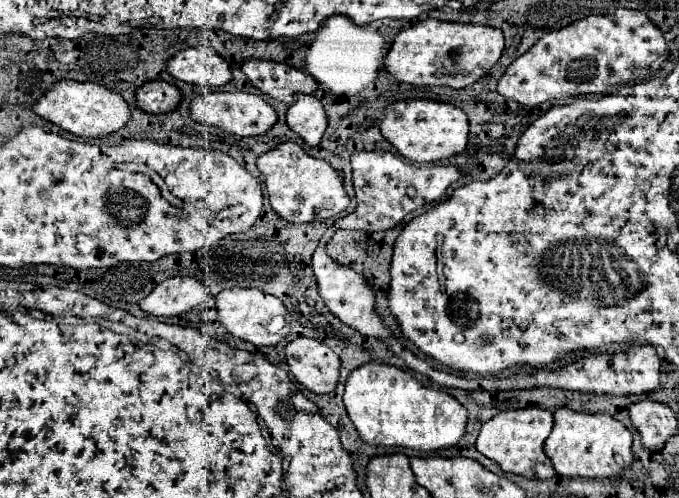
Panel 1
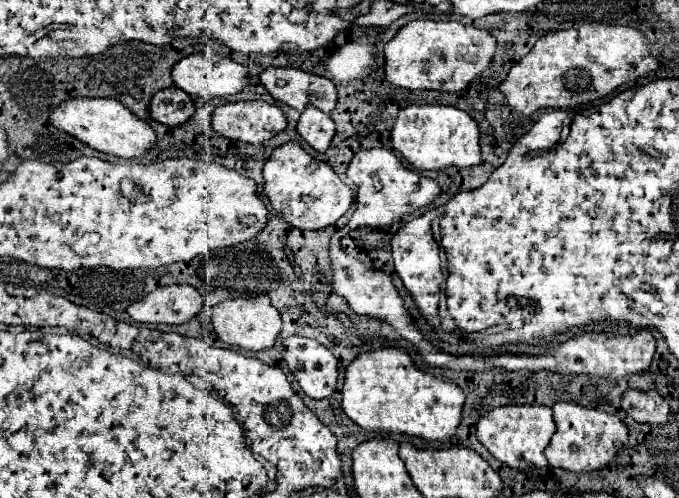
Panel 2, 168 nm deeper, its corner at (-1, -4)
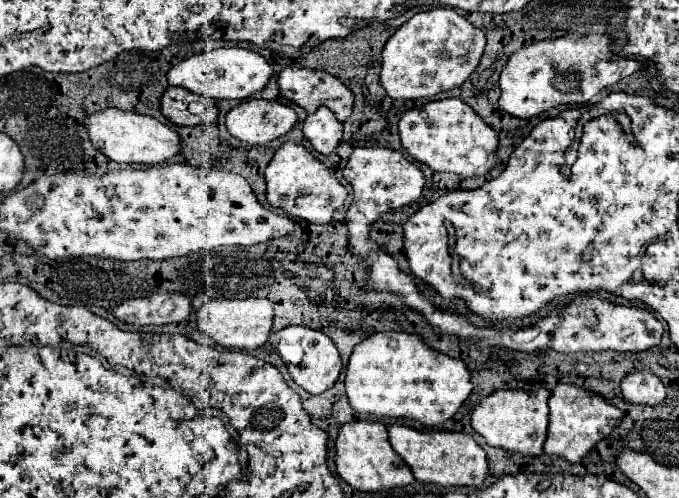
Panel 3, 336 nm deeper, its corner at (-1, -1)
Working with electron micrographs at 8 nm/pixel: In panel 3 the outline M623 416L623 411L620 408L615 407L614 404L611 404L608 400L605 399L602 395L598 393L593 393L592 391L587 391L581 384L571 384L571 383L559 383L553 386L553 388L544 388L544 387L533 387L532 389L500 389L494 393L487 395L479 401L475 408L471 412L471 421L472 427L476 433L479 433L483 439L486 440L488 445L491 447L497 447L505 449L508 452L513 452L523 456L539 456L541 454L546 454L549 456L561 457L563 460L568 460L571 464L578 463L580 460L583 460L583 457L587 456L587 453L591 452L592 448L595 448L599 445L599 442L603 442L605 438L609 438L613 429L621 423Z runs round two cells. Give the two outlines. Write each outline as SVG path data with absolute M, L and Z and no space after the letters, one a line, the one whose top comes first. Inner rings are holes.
M559 383L550 389L549 423L543 454L561 457L571 464L578 463L592 448L609 438L621 423L623 411L602 395L587 391L581 384Z
M544 387L532 389L500 389L479 401L471 412L472 427L491 447L505 449L523 456L543 454L549 423L548 399L551 390Z

